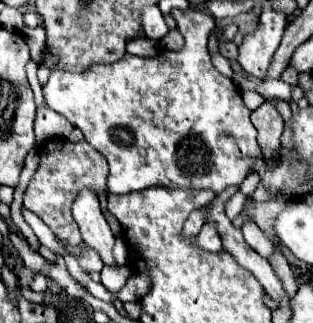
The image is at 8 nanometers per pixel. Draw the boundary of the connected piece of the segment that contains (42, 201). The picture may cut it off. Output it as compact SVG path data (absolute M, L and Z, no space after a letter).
M50 139L48 143L38 147L38 169L34 177L30 179L26 193L24 193L24 207L34 211L50 229L52 233L62 239L66 245L74 247L80 245L82 237L78 231L78 225L72 217L72 203L76 195L82 189L90 189L96 195L106 191L106 177L108 177L108 163L104 163L104 157L96 153L96 149L88 147L88 143L70 143L66 139Z

